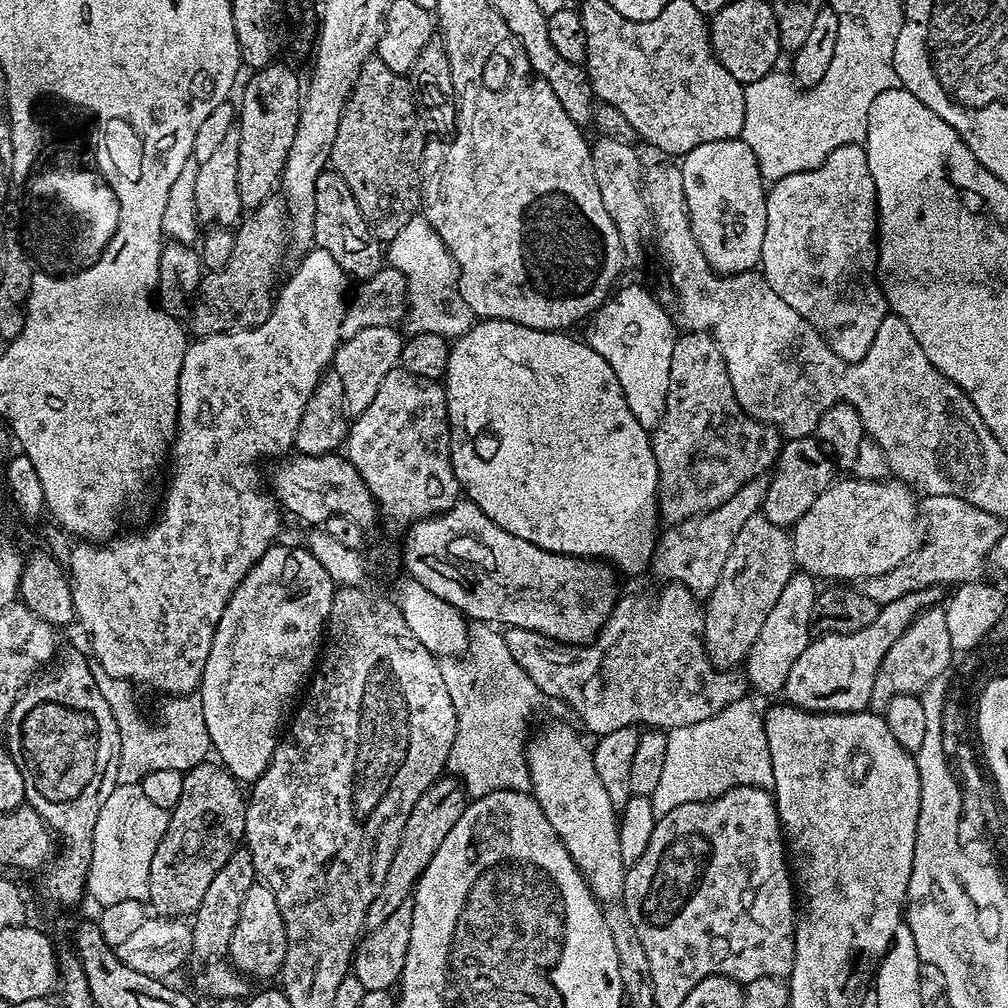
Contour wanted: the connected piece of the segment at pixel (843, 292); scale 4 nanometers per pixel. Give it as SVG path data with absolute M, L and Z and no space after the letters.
M859 143L838 146L838 150L830 153L817 168L811 168L798 174L786 174L786 178L775 181L769 188L772 189L769 192L767 189L762 200L764 233L760 243L760 259L758 261L758 268L765 282L768 283L775 296L780 298L782 302L786 302L786 306L790 306L790 310L794 310L794 314L798 314L809 326L815 328L823 336L825 344L834 355L842 358L847 364L853 364L862 358L866 358L870 346L874 346L874 338L882 326L884 317L889 315L890 309L876 275L876 241L878 239L876 191L874 190L874 180L870 178L870 170L868 169L863 147Z

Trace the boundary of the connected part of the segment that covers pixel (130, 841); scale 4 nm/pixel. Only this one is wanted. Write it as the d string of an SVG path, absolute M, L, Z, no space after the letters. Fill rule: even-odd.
M116 786L100 801L92 830L92 853L86 892L103 906L135 900L147 889L150 862L168 825L169 813L154 806L136 786ZM140 892L140 893L139 893Z

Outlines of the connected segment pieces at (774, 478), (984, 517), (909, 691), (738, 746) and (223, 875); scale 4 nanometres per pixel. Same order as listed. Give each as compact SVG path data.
M803 436L797 440L787 441L776 457L770 472L768 489L764 494L762 515L772 524L782 529L798 522L817 498L834 483L834 465L827 452L812 436Z
M924 496L919 501L918 512L922 517L922 543L906 562L894 566L886 574L878 574L874 578L863 581L862 591L866 598L874 598L881 606L894 602L914 590L934 588L952 584L959 586L967 581L977 579L981 575L980 567L991 557L998 538L1006 535L1005 521L999 520L994 514L986 514L986 510L978 510L978 506L970 506L962 498L953 496Z
M943 607L926 608L906 626L906 630L890 650L886 650L886 658L882 658L882 666L878 666L878 674L874 678L874 690L870 690L868 708L877 714L883 714L890 698L899 696L915 696L924 691L924 687L932 680L939 679L948 668L948 663L954 659L950 634L946 631L946 614Z
M742 698L702 722L671 729L665 735L665 751L659 755L658 775L648 796L655 815L721 796L735 787L771 787L773 772L764 747L763 719L757 710Z
M240 846L232 853L232 857L214 874L214 879L202 894L202 902L196 907L190 920L192 929L193 957L197 956L200 962L208 962L213 958L220 958L227 953L230 946L230 934L234 934L234 926L238 922L238 910L242 910L244 892L250 890L254 883L255 872L252 869L252 860L248 857L246 848Z

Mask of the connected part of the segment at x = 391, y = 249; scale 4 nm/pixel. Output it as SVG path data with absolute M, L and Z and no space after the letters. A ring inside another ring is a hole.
M412 218L398 230L398 234L386 246L387 263L404 275L407 284L406 321L408 332L412 334L438 334L445 338L461 336L466 331L466 323L452 309L454 300L454 274L449 263L440 258L427 256L428 244L424 240L432 240L434 233L423 219Z

